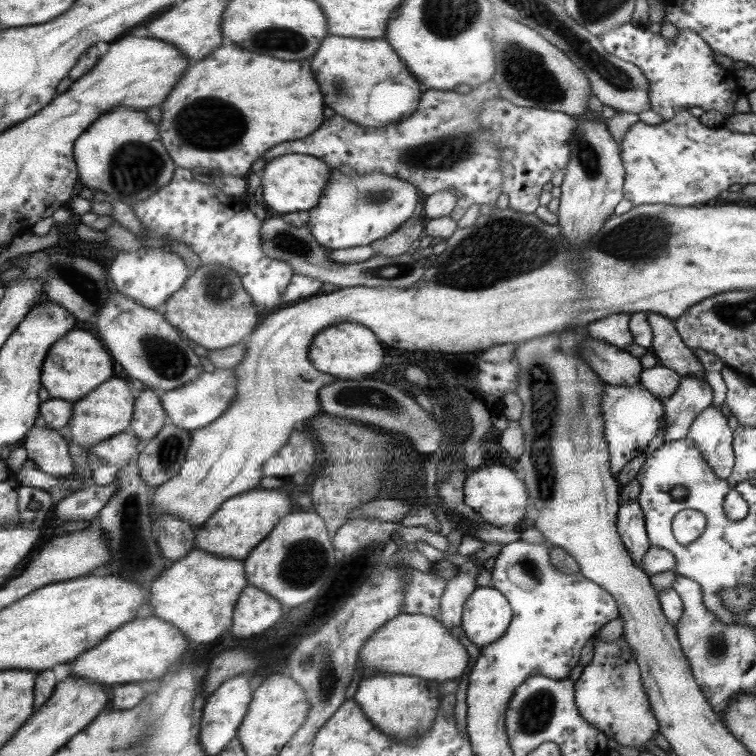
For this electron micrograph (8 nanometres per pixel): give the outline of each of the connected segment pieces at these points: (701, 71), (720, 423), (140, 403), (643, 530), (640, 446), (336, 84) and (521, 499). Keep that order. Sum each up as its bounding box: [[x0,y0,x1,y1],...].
[[598,22,746,121],[688,405,734,480],[131,390,167,440],[618,499,651,568],[603,382,666,476],[312,36,423,127],[463,466,530,528]]

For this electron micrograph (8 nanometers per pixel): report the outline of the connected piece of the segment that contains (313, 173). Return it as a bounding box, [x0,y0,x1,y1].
[262,154,333,215]

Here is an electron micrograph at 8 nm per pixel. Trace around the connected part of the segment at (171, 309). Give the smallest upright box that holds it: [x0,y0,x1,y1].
[163,264,258,350]

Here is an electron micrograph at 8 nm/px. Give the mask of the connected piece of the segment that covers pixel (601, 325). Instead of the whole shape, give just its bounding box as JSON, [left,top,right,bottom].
[585,313,634,350]

